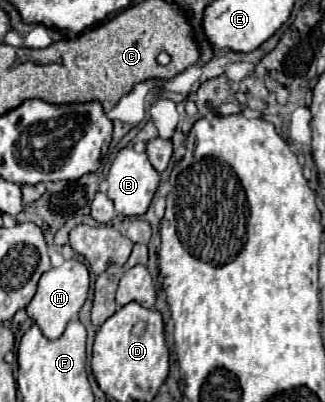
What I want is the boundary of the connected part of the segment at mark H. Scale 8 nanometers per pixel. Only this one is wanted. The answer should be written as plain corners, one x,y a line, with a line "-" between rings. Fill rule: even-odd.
70,259
64,261
60,267
52,267
50,271
46,271
40,281
38,281
38,289
34,299
28,303
26,311
28,317
40,327
40,331
48,337
48,339
58,339
64,333
66,323
80,311
80,307
84,305
86,297
88,297
88,287
90,287
90,275
84,263

